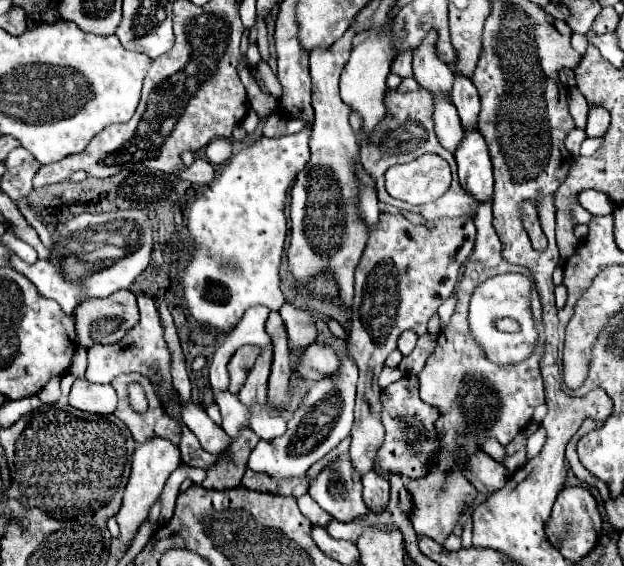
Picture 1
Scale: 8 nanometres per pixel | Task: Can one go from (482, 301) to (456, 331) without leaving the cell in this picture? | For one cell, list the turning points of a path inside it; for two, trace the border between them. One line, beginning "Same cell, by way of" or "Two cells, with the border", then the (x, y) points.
Two cells, with the border (495, 277), (483, 282), (474, 291), (470, 299), (468, 315), (470, 333), (473, 333), (475, 340), (480, 346)

